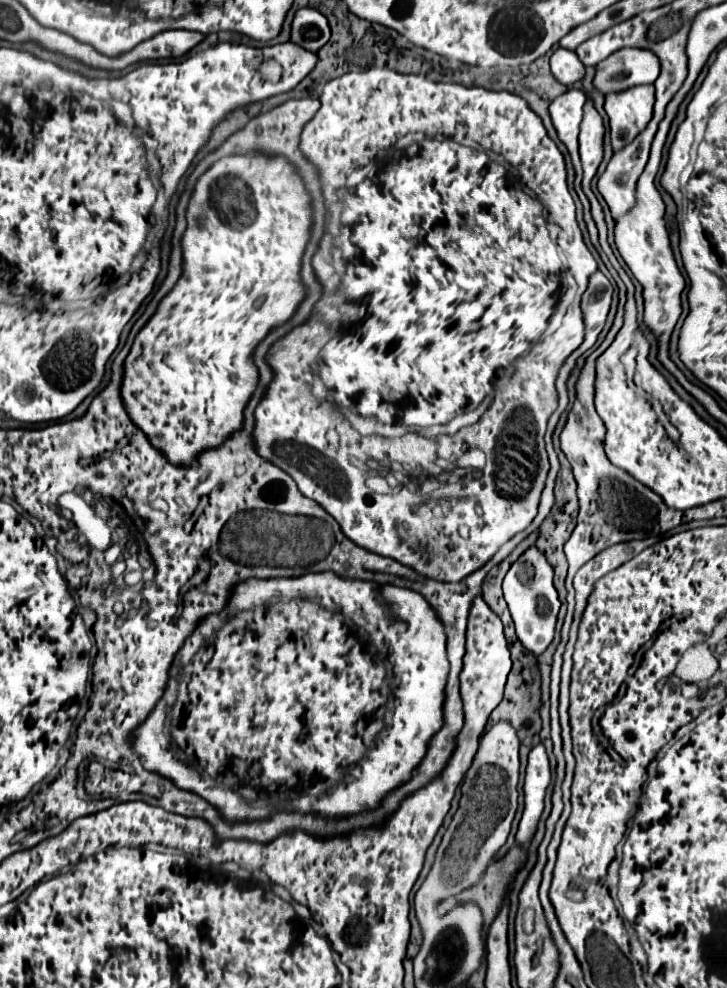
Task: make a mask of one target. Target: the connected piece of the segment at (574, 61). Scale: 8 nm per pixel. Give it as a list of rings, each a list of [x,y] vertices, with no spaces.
[[[558,48],[552,54],[550,68],[552,68],[554,78],[564,86],[572,86],[584,78],[584,64],[576,56],[576,52],[566,50],[566,48]]]

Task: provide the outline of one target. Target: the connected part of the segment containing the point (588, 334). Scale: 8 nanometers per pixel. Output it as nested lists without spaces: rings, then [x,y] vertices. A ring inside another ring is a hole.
[[[594,272],[588,280],[588,288],[581,297],[581,309],[584,322],[584,342],[580,344],[580,348],[576,348],[576,352],[572,352],[572,356],[566,358],[566,362],[560,366],[558,370],[558,378],[556,384],[562,380],[566,382],[570,370],[574,368],[576,358],[586,352],[588,348],[594,346],[598,334],[606,322],[610,310],[610,302],[612,302],[612,284],[608,282],[608,278],[602,272]]]

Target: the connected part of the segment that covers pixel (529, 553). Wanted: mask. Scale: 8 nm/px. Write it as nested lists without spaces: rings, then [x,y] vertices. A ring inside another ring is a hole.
[[[530,546],[506,572],[504,576],[504,600],[508,602],[514,626],[516,626],[516,636],[528,648],[532,654],[542,654],[546,646],[554,638],[554,626],[556,626],[556,616],[560,610],[560,600],[558,592],[552,584],[552,566],[548,560],[542,556],[542,552],[536,546]]]

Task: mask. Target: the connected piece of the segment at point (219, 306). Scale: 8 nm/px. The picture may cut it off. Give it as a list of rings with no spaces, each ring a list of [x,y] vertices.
[[[260,152],[230,154],[230,156],[224,156],[218,162],[214,162],[196,180],[196,186],[194,186],[194,192],[190,196],[188,210],[186,210],[186,232],[180,242],[180,246],[182,246],[182,274],[178,278],[178,282],[174,284],[174,288],[160,300],[154,316],[138,332],[138,336],[130,348],[130,354],[124,360],[124,376],[122,376],[122,400],[124,400],[124,408],[128,408],[130,420],[148,436],[148,440],[154,448],[160,448],[160,452],[164,452],[164,456],[168,456],[170,464],[180,464],[180,466],[192,464],[192,460],[196,460],[196,456],[200,456],[200,452],[206,452],[208,448],[216,448],[216,446],[224,444],[224,440],[228,436],[232,436],[234,432],[240,430],[240,426],[232,426],[232,420],[234,420],[234,424],[240,424],[240,420],[244,416],[242,412],[258,386],[258,368],[252,362],[254,350],[266,338],[266,334],[270,334],[270,330],[282,326],[284,322],[288,322],[294,316],[296,308],[306,297],[306,288],[300,282],[300,266],[302,266],[304,248],[310,240],[312,214],[314,214],[312,198],[306,192],[304,180],[296,172],[296,168],[292,168],[292,162],[286,156],[270,158],[270,156],[260,156]]]

